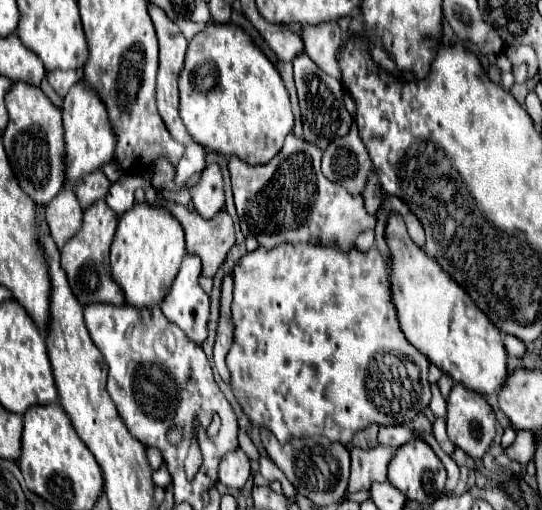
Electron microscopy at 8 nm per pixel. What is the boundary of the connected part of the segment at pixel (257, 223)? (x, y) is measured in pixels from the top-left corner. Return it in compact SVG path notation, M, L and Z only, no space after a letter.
M294 133L286 137L280 153L266 165L248 165L230 157L228 169L242 233L256 237L266 249L282 241L318 243L332 239L340 249L350 249L360 231L374 229L374 215L364 209L362 197L350 195L340 183L326 179L320 171L320 159L322 151Z

